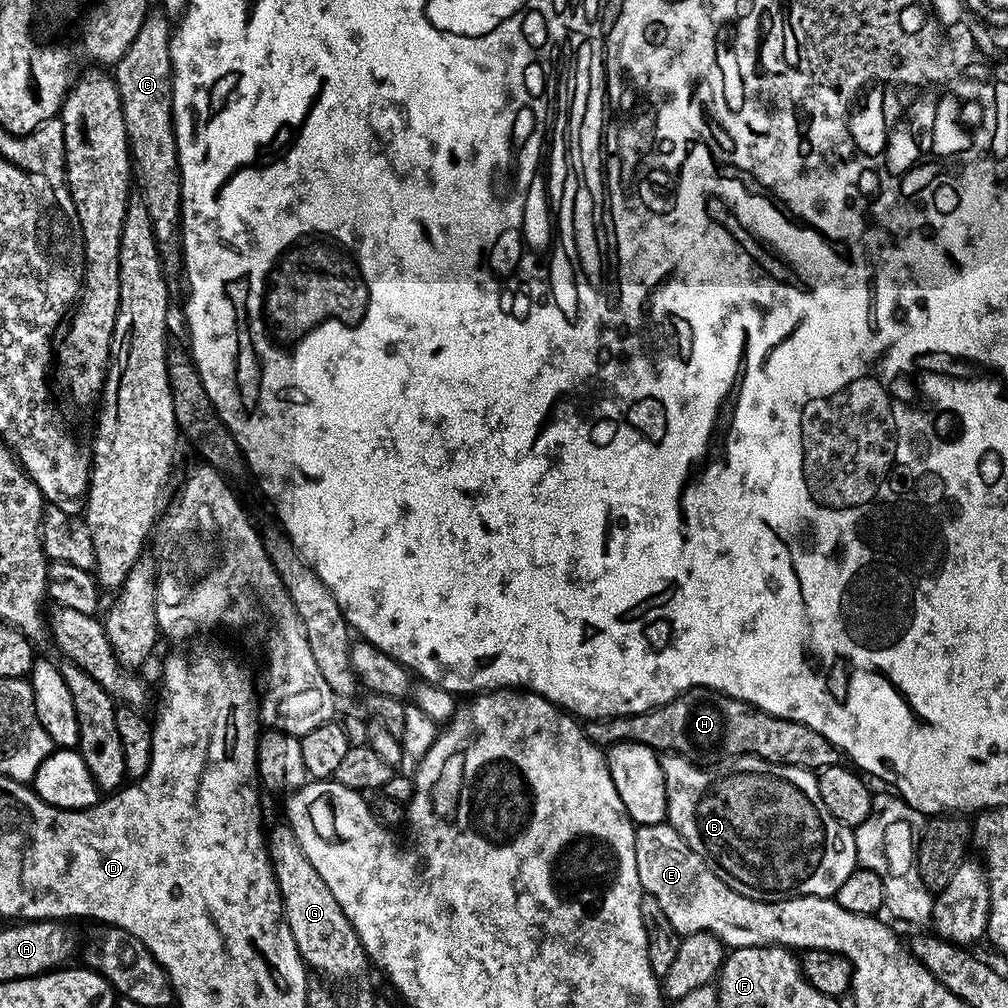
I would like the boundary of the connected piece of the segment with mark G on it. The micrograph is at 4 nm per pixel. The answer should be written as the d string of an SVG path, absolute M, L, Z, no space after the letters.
M280 822L273 832L271 829L267 833L266 843L268 859L272 862L280 901L284 907L284 921L290 926L290 934L294 934L296 949L305 965L315 975L317 972L336 984L352 984L362 979L370 969L362 942L354 926L350 926L350 918L342 914L342 906L338 906L334 894L330 894L330 886L318 878L318 870L314 870L306 854L302 854L302 846L298 846L298 838L294 838L292 829L287 823Z

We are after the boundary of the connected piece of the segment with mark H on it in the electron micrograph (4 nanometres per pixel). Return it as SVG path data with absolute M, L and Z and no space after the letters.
M691 688L689 692L674 697L670 703L652 708L649 712L592 718L583 725L583 729L604 750L613 744L641 744L653 748L657 754L667 750L705 766L734 756L757 756L766 762L816 770L825 764L839 764L842 760L840 749L822 738L816 730L810 730L810 726L778 718L744 700L735 700L733 696L713 692L710 688Z

